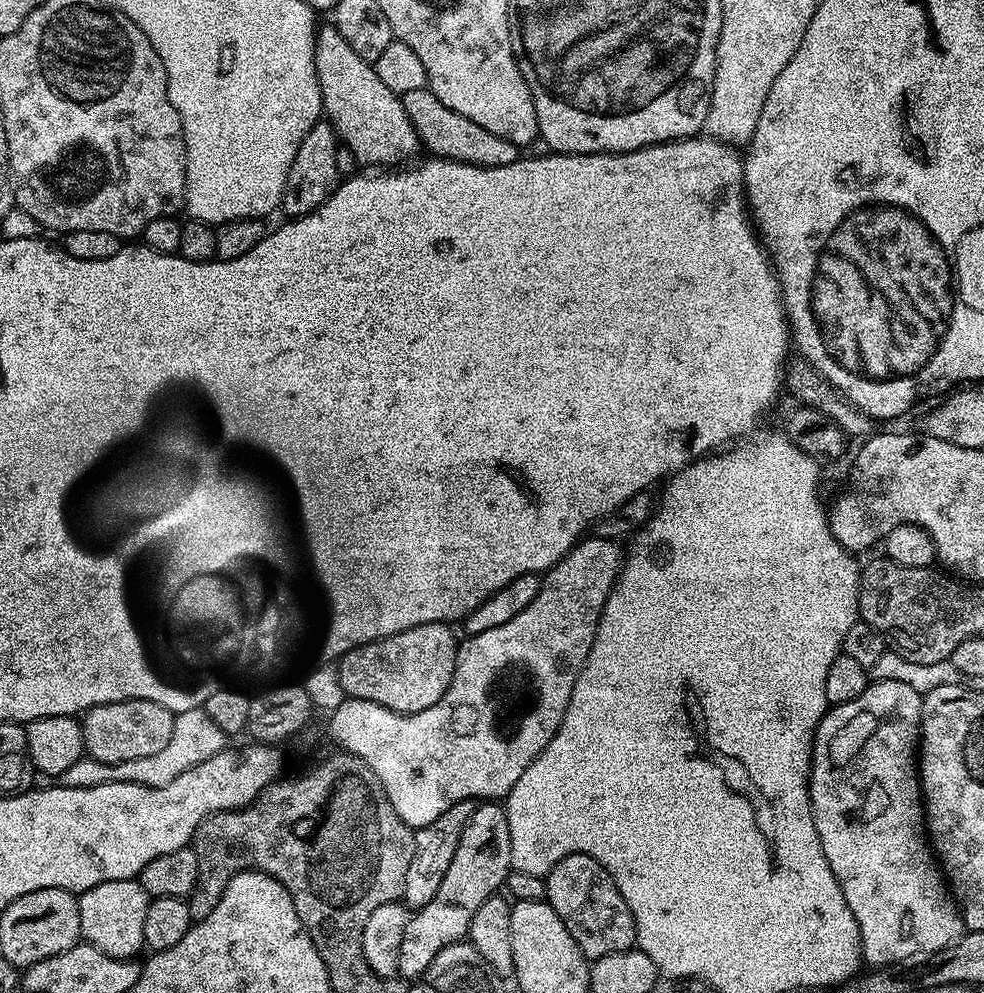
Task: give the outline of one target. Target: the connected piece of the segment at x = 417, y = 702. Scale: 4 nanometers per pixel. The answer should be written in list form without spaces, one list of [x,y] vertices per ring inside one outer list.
[[[423,624],[350,650],[338,661],[345,697],[373,700],[395,712],[434,706],[454,678],[458,639],[450,629],[448,624]]]

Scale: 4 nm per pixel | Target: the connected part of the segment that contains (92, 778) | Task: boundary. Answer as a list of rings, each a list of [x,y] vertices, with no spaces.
[[[203,708],[186,710],[176,716],[174,734],[170,734],[169,744],[159,754],[150,754],[150,758],[134,758],[134,762],[121,764],[103,764],[97,760],[82,758],[70,766],[59,776],[58,780],[65,788],[89,788],[102,786],[106,782],[134,782],[142,786],[166,786],[166,782],[174,782],[178,774],[198,766],[198,762],[206,762],[206,758],[214,758],[214,754],[223,752],[226,747],[226,737],[210,718],[206,718]]]

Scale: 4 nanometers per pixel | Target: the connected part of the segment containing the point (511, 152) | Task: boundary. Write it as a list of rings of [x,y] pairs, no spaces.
[[[429,88],[410,90],[400,97],[406,116],[414,126],[416,136],[420,139],[423,151],[442,160],[453,160],[463,164],[473,164],[489,168],[490,166],[510,166],[514,161],[521,159],[521,145],[500,138],[498,134],[490,134],[478,122],[470,122],[470,118],[462,118],[458,110],[450,110],[450,106],[442,106],[438,98]]]

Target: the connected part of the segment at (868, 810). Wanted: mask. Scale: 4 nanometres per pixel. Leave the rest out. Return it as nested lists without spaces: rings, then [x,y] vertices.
[[[877,680],[869,683],[865,692],[854,698],[854,702],[829,707],[824,713],[822,722],[816,727],[816,736],[812,739],[812,771],[808,774],[808,793],[814,814],[814,826],[822,842],[822,854],[826,854],[826,862],[830,862],[830,870],[834,878],[838,886],[842,886],[846,906],[850,906],[850,914],[854,914],[858,922],[862,960],[868,966],[900,966],[903,965],[900,964],[903,960],[908,960],[911,956],[920,956],[923,952],[938,954],[944,948],[952,947],[966,931],[964,919],[960,916],[959,907],[948,887],[948,881],[944,879],[944,873],[926,831],[924,797],[918,771],[918,745],[921,743],[920,719],[923,705],[922,693],[914,690],[914,686],[906,686],[906,682]]]

